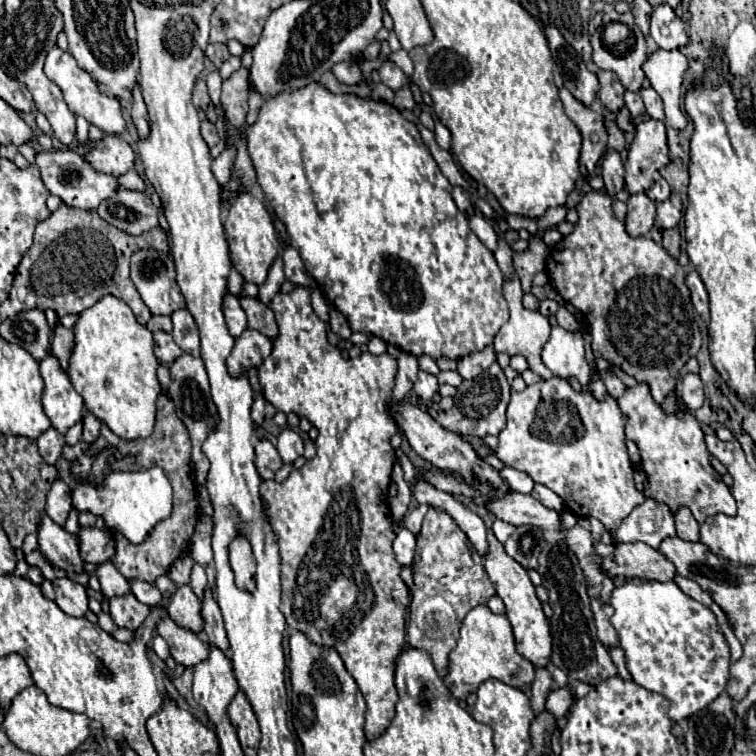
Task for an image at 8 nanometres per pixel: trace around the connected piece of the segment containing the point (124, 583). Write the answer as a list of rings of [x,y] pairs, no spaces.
[[[86,563],[86,573],[98,577],[102,593],[110,599],[112,597],[124,597],[130,593],[130,581],[124,575],[120,575],[112,563],[104,563],[100,567]]]

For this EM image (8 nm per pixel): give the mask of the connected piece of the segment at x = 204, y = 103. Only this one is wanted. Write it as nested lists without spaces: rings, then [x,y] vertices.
[[[200,77],[196,81],[196,87],[194,87],[194,93],[192,93],[192,103],[198,107],[198,109],[206,109],[210,105],[210,97],[208,97],[208,91],[206,91],[206,81]]]

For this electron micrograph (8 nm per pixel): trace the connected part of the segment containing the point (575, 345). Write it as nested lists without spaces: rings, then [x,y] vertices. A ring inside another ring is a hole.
[[[562,327],[552,329],[552,335],[542,351],[542,361],[554,375],[574,375],[582,385],[592,375],[590,365],[584,359],[582,333],[570,333]]]

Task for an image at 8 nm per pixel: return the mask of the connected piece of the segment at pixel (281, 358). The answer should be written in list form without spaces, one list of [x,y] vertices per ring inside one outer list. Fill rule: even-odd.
[[[296,287],[292,293],[284,295],[284,293],[276,293],[274,299],[268,303],[268,307],[274,311],[276,315],[276,323],[278,323],[278,339],[274,341],[274,349],[272,355],[262,363],[262,367],[258,369],[258,377],[260,377],[260,385],[264,391],[264,399],[268,403],[272,403],[276,409],[284,411],[284,413],[298,413],[298,417],[306,417],[316,429],[318,429],[318,437],[316,437],[316,457],[306,461],[298,471],[292,471],[290,477],[282,483],[276,481],[262,481],[260,485],[260,495],[262,495],[262,505],[264,505],[264,517],[268,519],[268,523],[272,525],[272,531],[276,535],[276,543],[280,547],[280,579],[282,579],[282,615],[288,621],[290,631],[300,631],[304,633],[314,645],[320,647],[328,647],[328,649],[336,649],[338,655],[344,661],[344,667],[348,669],[348,673],[354,677],[356,685],[360,687],[364,699],[366,699],[366,739],[374,741],[378,739],[392,723],[392,717],[396,715],[396,703],[398,703],[398,691],[396,691],[396,683],[394,683],[394,669],[396,669],[396,659],[402,653],[404,645],[406,645],[406,621],[408,621],[408,605],[410,605],[410,591],[404,585],[400,571],[402,567],[398,565],[394,551],[392,551],[392,541],[394,541],[394,531],[392,531],[392,513],[386,505],[386,497],[388,497],[388,485],[390,485],[390,475],[392,475],[392,467],[394,467],[394,459],[396,453],[390,447],[390,437],[394,433],[398,433],[398,427],[394,423],[394,419],[386,413],[386,401],[392,395],[392,387],[394,387],[394,377],[398,371],[396,365],[396,357],[392,357],[390,353],[384,355],[370,355],[370,353],[362,353],[356,359],[342,359],[340,351],[328,343],[326,339],[326,325],[324,321],[314,313],[312,305],[310,305],[310,293],[304,287]]]

